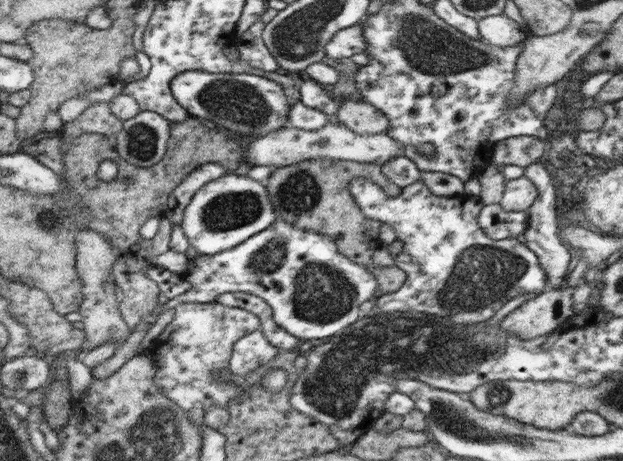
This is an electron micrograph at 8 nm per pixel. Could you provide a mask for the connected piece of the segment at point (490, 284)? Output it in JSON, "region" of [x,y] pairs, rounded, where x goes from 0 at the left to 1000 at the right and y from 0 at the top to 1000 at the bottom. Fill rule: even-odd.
{"region":[[[567,386],[559,399],[559,414],[586,471],[631,490],[637,518],[647,523],[647,542],[632,557],[632,575],[653,594],[647,618],[637,631],[605,640],[605,659],[599,675],[663,675],[673,670],[685,683],[705,688],[737,688],[727,703],[766,703],[791,688],[801,662],[814,657],[833,636],[864,642],[872,633],[878,592],[868,579],[864,555],[846,536],[836,518],[788,518],[769,492],[767,471],[777,449],[772,434],[750,423],[700,427],[676,395],[663,397],[645,410],[640,423],[623,427],[623,421],[592,386]]]}

